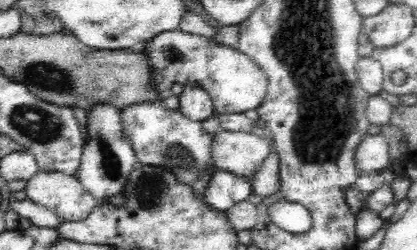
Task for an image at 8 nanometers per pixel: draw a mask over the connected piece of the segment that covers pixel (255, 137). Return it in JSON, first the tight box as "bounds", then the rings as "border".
{"bounds":[212,131,272,181],"border":[[[223,131],[212,139],[215,168],[252,181],[254,173],[272,152],[271,141],[258,131]]]}

